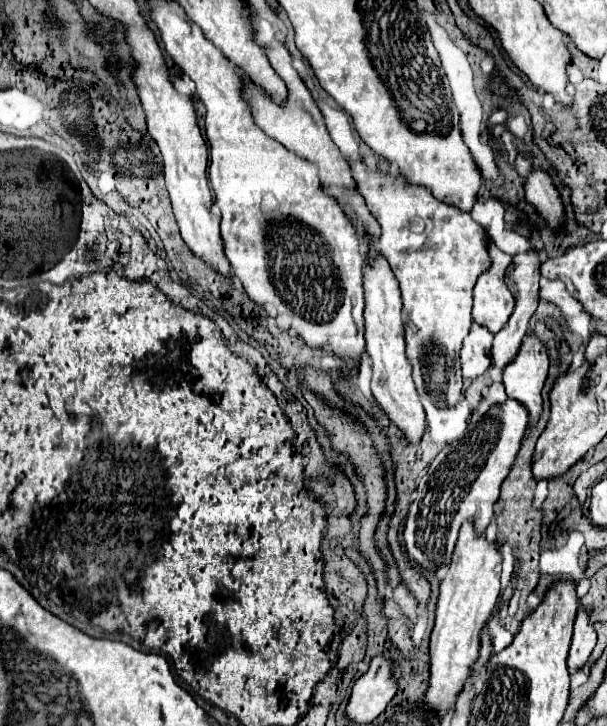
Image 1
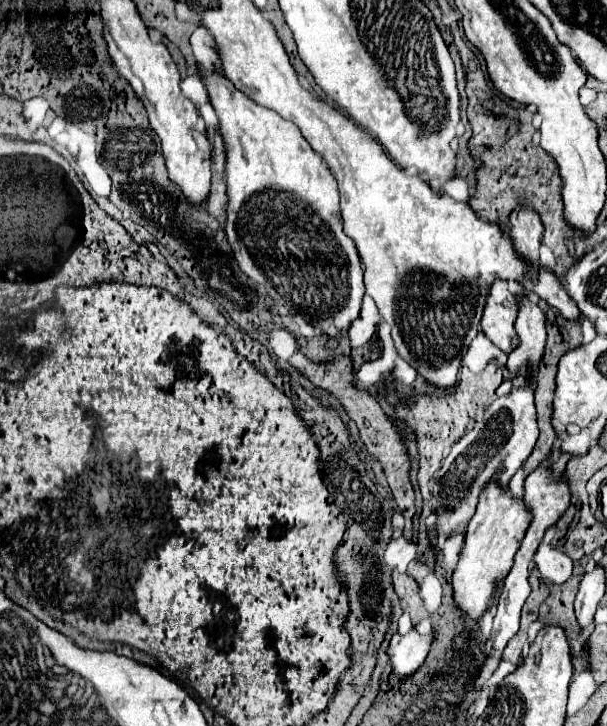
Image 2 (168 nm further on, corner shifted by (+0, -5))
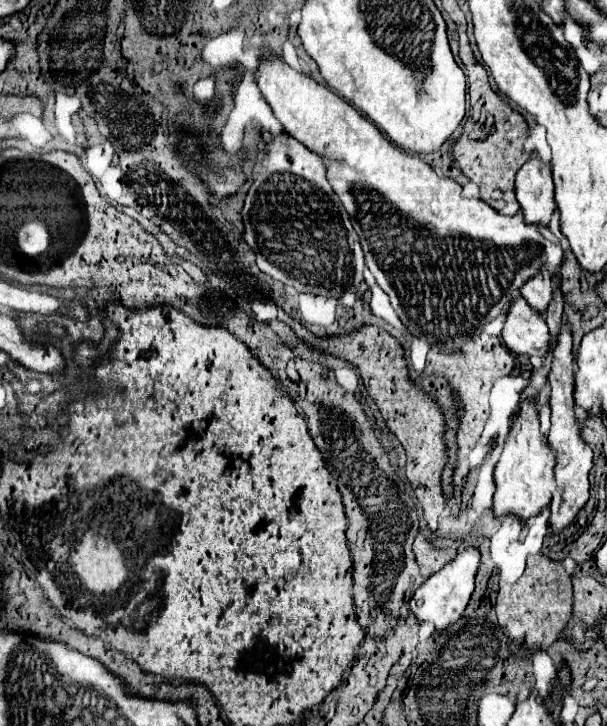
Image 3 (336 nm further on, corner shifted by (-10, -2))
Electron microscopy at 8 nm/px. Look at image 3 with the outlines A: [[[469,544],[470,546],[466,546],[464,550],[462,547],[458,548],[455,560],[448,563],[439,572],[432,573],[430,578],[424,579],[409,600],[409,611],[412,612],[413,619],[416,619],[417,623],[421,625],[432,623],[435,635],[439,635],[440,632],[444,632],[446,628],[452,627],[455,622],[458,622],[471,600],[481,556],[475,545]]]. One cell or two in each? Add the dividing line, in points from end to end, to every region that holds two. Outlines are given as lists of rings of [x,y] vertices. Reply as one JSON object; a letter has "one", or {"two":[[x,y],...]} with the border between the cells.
{"A":"one"}

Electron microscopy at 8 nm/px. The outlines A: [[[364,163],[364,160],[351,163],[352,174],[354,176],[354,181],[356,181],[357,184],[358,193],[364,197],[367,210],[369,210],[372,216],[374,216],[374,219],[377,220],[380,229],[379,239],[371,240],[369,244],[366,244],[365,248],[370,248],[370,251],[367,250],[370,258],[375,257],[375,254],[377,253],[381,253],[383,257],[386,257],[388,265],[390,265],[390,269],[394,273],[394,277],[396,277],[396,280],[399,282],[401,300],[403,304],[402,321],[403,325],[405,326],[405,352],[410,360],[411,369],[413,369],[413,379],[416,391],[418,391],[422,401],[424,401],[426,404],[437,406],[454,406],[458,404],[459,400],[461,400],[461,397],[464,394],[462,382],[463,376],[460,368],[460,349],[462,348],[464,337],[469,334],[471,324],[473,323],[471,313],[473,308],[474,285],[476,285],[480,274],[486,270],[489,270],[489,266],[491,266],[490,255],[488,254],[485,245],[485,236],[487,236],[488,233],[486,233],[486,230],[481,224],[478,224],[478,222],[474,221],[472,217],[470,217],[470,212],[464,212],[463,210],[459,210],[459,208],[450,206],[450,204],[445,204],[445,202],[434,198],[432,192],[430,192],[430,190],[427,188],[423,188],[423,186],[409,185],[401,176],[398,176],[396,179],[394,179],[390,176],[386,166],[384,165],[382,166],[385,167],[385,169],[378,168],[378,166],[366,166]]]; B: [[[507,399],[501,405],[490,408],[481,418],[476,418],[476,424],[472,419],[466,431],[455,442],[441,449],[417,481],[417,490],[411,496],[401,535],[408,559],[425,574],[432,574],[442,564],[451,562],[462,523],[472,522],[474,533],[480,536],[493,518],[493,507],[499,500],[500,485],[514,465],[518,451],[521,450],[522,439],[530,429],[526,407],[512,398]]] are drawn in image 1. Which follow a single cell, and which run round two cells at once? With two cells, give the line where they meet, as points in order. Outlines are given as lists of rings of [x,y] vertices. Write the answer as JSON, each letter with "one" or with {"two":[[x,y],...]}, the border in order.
{"A":"one","B":"one"}

